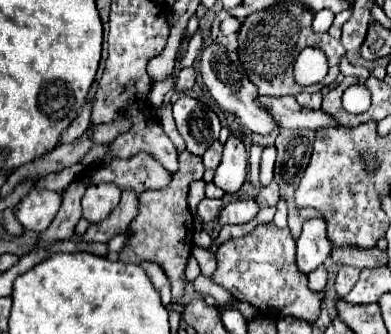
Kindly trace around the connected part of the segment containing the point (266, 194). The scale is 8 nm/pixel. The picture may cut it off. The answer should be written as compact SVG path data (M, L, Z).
M272 181L270 185L266 185L266 187L262 187L260 189L260 193L256 195L256 203L260 205L260 207L274 207L276 203L278 203L278 199L280 199L280 195L278 195L278 185Z

